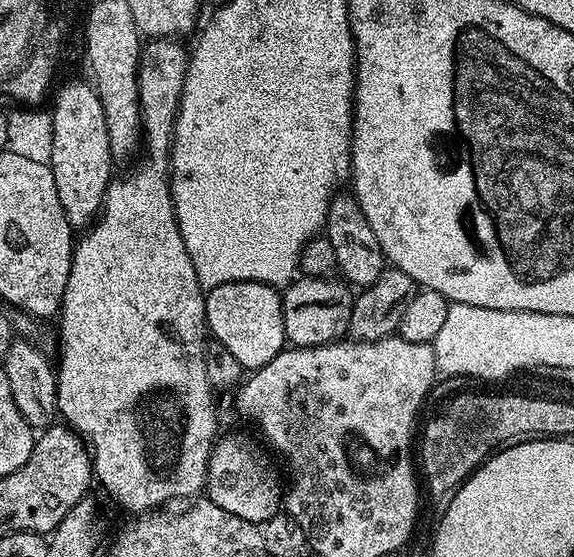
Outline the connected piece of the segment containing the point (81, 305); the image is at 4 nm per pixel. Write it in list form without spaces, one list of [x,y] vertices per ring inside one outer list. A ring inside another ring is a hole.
[[[156,38],[142,47],[139,111],[143,114],[145,153],[132,174],[116,177],[107,187],[103,209],[84,233],[88,234],[74,243],[69,280],[57,318],[60,338],[55,405],[62,421],[76,434],[85,436],[93,455],[94,481],[107,486],[116,504],[131,516],[158,511],[174,498],[194,499],[204,493],[211,448],[217,438],[215,429],[219,426],[214,410],[216,391],[207,371],[205,290],[199,285],[193,260],[185,248],[171,195],[169,155],[189,63],[188,47],[181,43]]]

